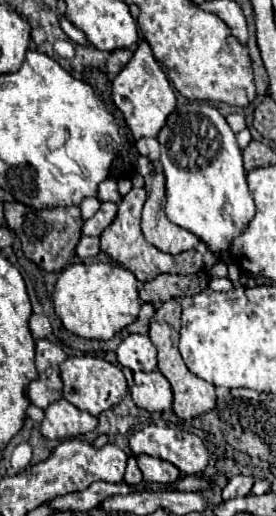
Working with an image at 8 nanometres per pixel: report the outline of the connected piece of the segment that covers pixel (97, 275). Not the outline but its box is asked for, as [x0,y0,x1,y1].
[54,264,138,340]

